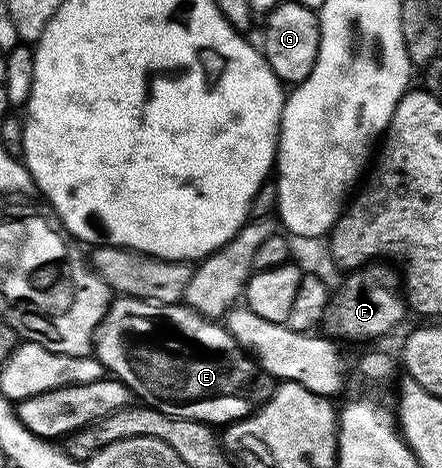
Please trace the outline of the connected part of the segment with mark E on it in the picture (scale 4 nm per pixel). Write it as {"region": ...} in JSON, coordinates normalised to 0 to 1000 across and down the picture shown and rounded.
{"region":[[[265,632],[217,701],[213,761],[260,812],[299,833],[324,863],[367,878],[380,891],[457,900],[482,912],[514,912],[527,900],[561,891],[611,838],[606,799],[516,714],[514,701],[486,684],[455,677],[412,647],[357,652],[348,643]]]}

